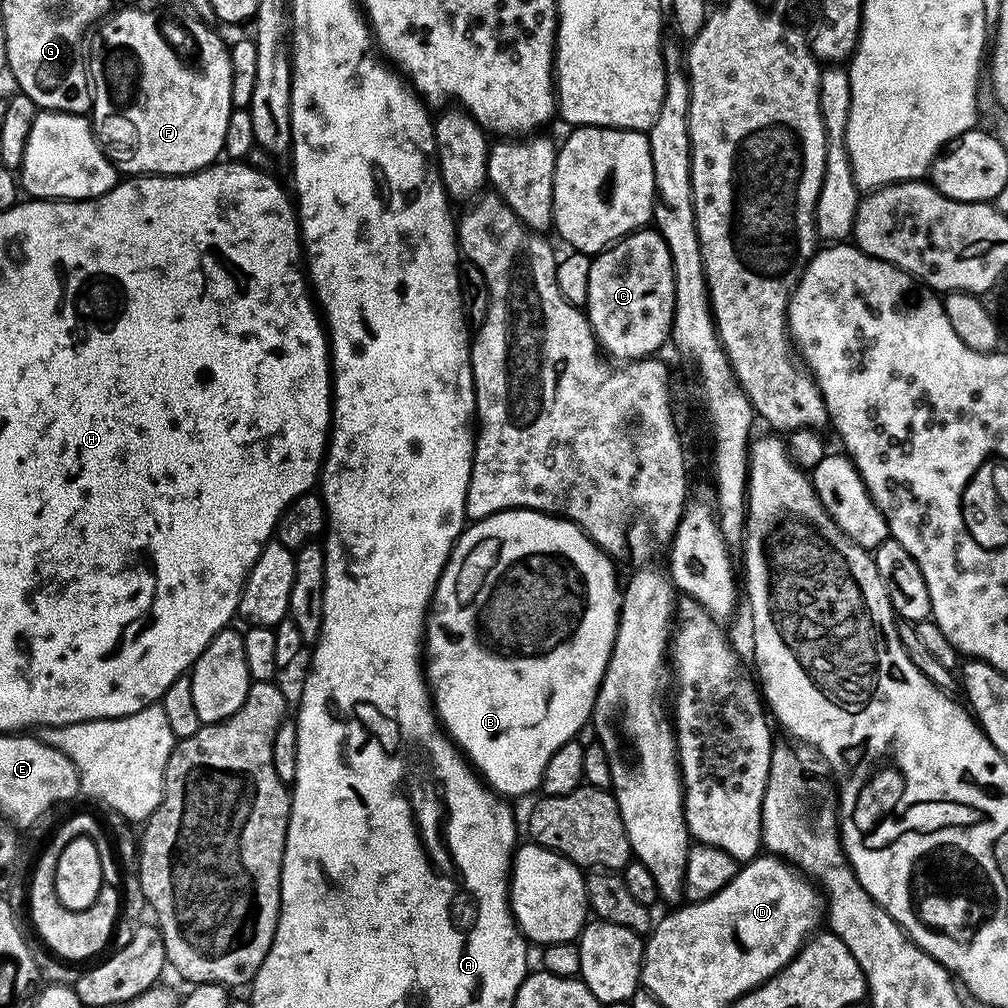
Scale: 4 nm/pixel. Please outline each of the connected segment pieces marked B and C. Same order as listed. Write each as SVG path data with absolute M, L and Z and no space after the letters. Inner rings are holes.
M513 508L496 512L485 520L469 523L460 533L460 539L452 548L450 558L440 575L440 581L432 595L426 621L426 679L437 717L457 748L464 753L485 785L505 798L528 796L539 789L546 762L554 750L568 740L575 740L580 728L589 723L592 707L600 689L606 666L612 657L616 631L620 625L621 581L616 581L613 557L598 547L580 527L570 520L531 508Z
M645 226L634 231L592 256L586 315L597 345L613 361L631 362L652 358L659 353L656 351L664 343L666 345L669 343L674 318L674 266L670 258L670 250L662 234L657 232L655 227Z

